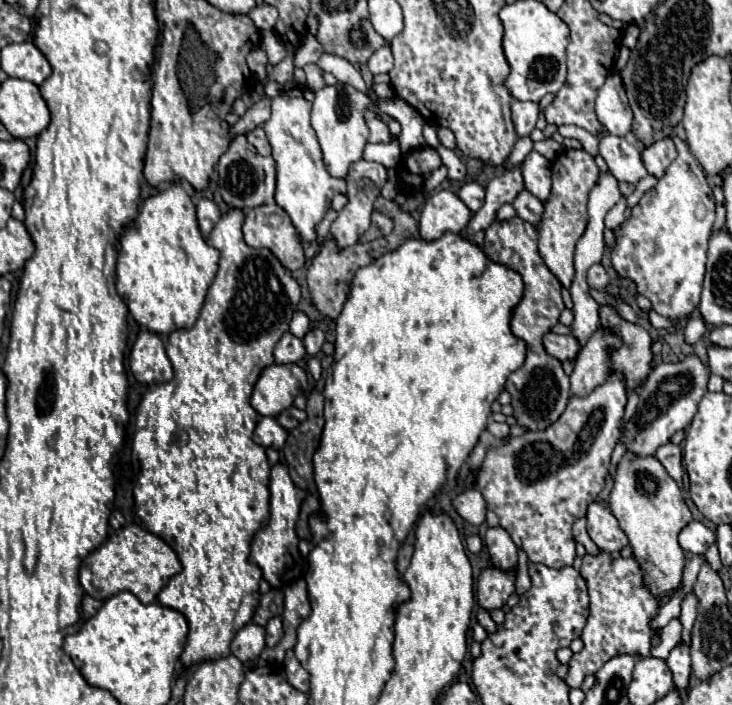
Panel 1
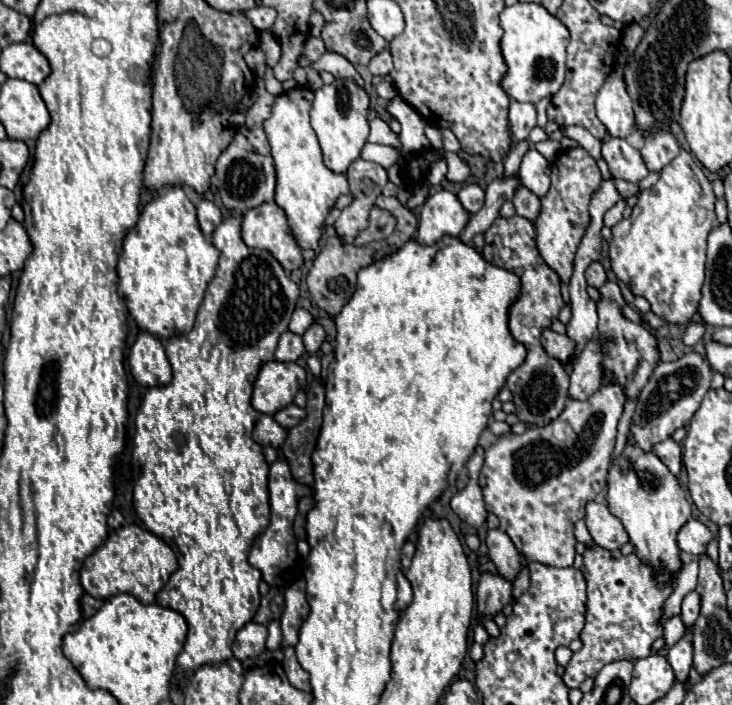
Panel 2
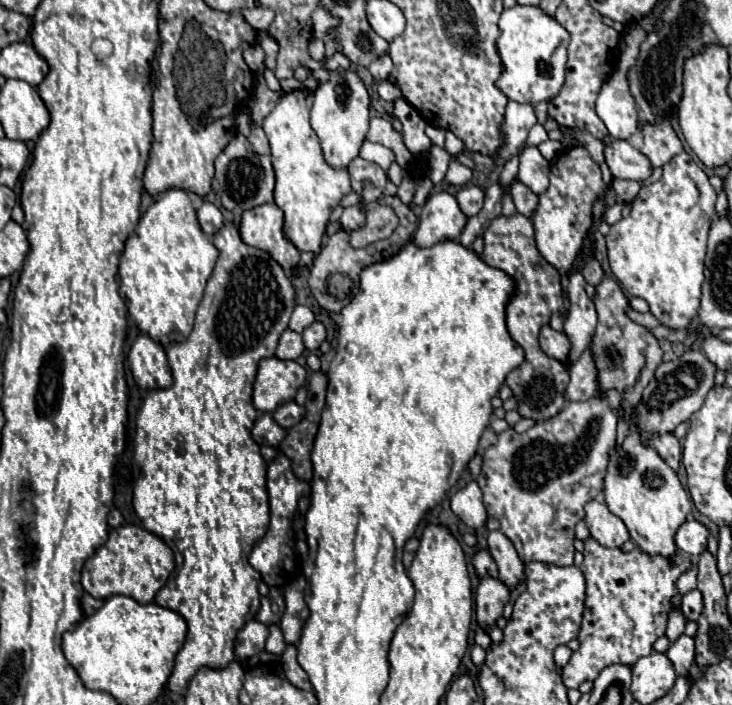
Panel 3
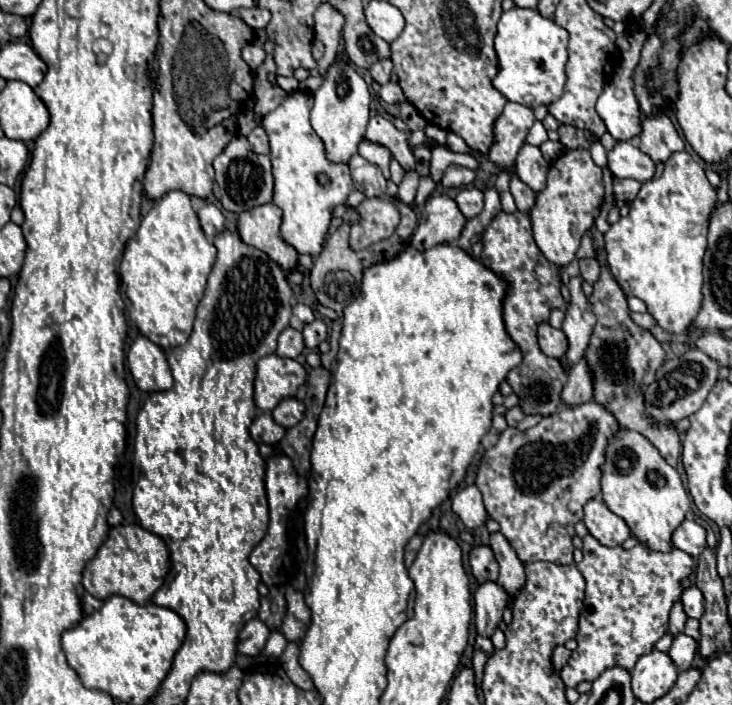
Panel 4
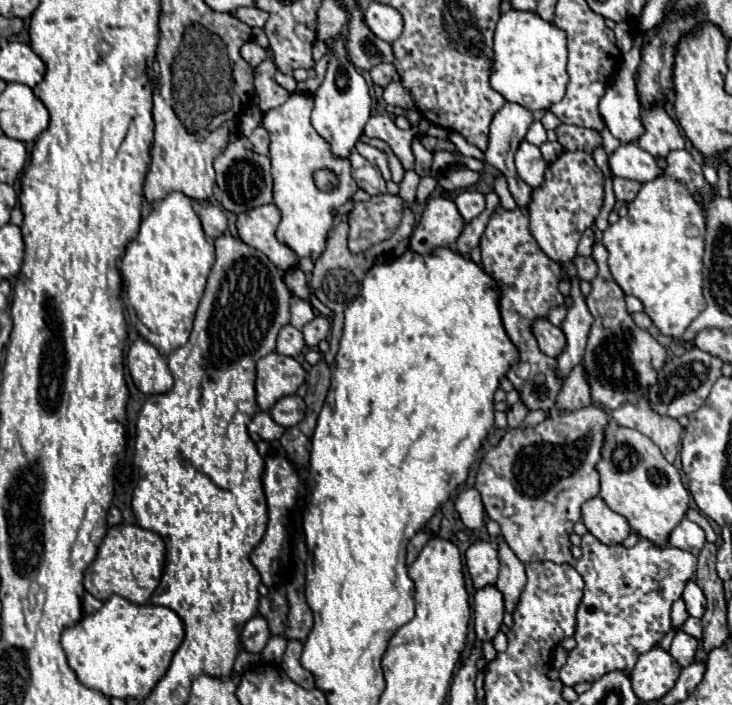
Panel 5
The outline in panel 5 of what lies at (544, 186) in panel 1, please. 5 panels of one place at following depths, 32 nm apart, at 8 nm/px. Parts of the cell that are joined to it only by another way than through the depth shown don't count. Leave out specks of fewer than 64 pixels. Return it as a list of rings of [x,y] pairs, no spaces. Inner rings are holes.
[[[522,140],[518,150],[516,150],[516,172],[518,176],[532,188],[538,188],[544,180],[544,170],[546,170],[546,162],[538,150],[538,146],[530,144],[528,140]]]

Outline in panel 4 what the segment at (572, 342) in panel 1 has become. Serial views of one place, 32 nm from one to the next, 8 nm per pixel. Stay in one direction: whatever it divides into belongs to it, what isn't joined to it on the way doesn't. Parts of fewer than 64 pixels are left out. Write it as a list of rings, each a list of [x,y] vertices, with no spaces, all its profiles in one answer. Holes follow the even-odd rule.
[[[540,322],[538,324],[538,344],[540,344],[540,350],[546,354],[546,356],[552,356],[552,358],[562,358],[568,350],[568,340],[564,336],[562,330],[556,330],[552,328],[548,322]]]

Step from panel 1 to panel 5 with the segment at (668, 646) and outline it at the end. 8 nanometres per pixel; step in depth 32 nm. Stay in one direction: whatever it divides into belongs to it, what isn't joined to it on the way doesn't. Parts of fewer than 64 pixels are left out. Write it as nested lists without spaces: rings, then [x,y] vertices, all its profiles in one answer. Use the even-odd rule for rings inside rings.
[[[680,598],[680,600],[676,600],[674,606],[672,606],[672,624],[674,624],[674,628],[678,630],[678,628],[684,624],[686,618],[688,618],[688,610],[686,610],[684,600]]]

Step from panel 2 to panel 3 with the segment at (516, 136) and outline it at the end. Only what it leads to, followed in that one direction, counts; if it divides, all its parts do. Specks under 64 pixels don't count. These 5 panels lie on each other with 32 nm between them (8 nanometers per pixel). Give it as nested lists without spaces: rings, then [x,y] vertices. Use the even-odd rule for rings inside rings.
[[[508,102],[504,120],[500,124],[500,134],[504,138],[502,146],[494,152],[494,160],[510,160],[524,144],[528,130],[536,124],[536,114],[530,104],[518,104],[518,102]]]

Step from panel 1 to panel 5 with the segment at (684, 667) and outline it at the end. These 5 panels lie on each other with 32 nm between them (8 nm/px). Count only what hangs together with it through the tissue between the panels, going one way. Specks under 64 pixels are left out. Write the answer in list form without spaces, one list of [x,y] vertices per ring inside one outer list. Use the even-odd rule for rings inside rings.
[[[682,630],[676,632],[674,640],[672,640],[672,646],[670,646],[670,654],[676,658],[676,662],[684,668],[688,666],[694,656],[696,656],[696,648],[698,648],[698,640]]]

